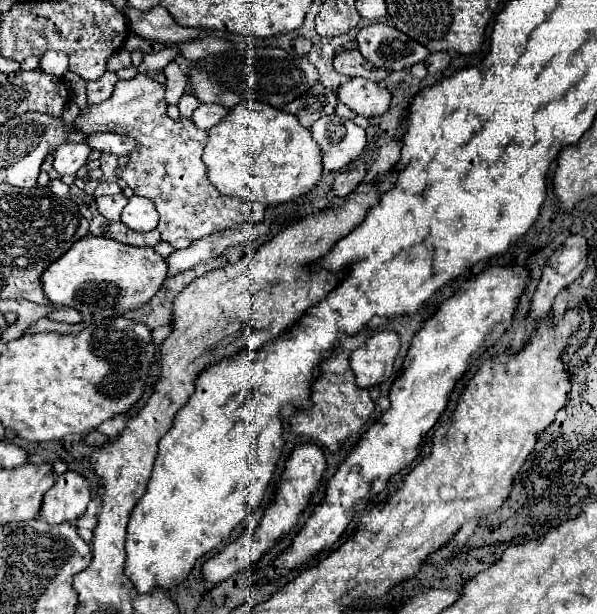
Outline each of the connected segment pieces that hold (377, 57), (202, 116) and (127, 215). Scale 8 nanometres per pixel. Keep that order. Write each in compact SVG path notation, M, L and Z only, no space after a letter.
M385 22L369 24L357 32L357 48L375 68L407 70L429 56L429 50Z
M201 104L195 112L193 112L193 122L201 128L201 130L209 130L211 126L219 124L225 116L227 116L227 108L219 106L219 104Z
M139 196L129 198L127 206L121 212L121 222L135 232L153 230L157 226L157 220L159 220L159 214L155 210L155 204Z

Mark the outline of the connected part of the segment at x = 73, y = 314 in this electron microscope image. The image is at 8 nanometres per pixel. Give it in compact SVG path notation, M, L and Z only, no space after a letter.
M67 306L67 308L61 308L59 312L51 312L47 318L51 318L51 320L57 320L57 322L71 322L71 324L77 324L77 322L83 322L83 316L75 310L75 308L71 308L71 306Z

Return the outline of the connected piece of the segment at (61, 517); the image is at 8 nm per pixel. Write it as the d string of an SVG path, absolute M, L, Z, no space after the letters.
M65 472L57 476L55 486L45 494L41 516L49 524L75 522L85 514L91 500L91 484L77 472Z

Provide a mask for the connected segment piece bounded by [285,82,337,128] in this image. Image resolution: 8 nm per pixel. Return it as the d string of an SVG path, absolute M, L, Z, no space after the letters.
M315 82L313 88L309 88L303 96L299 96L291 104L287 104L285 110L291 112L291 114L295 114L299 118L299 124L301 126L311 128L311 124L319 116L333 114L335 112L335 106L337 106L335 92L331 92L323 84Z

